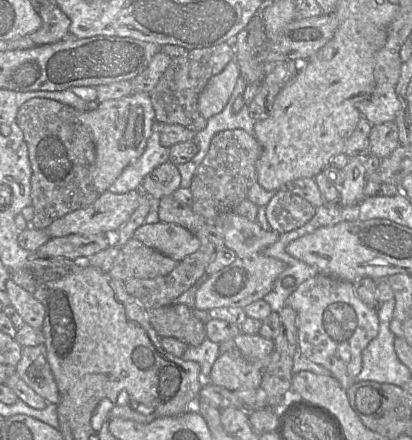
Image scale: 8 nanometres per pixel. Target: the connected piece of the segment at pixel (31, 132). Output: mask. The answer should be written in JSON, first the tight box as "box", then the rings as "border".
{"box":[17,98,100,230],"border":[[[32,98],[17,112],[31,165],[31,199],[34,216],[30,225],[44,230],[55,220],[96,201],[100,193],[93,183],[95,144],[91,130],[79,120],[75,108],[48,98]]]}

